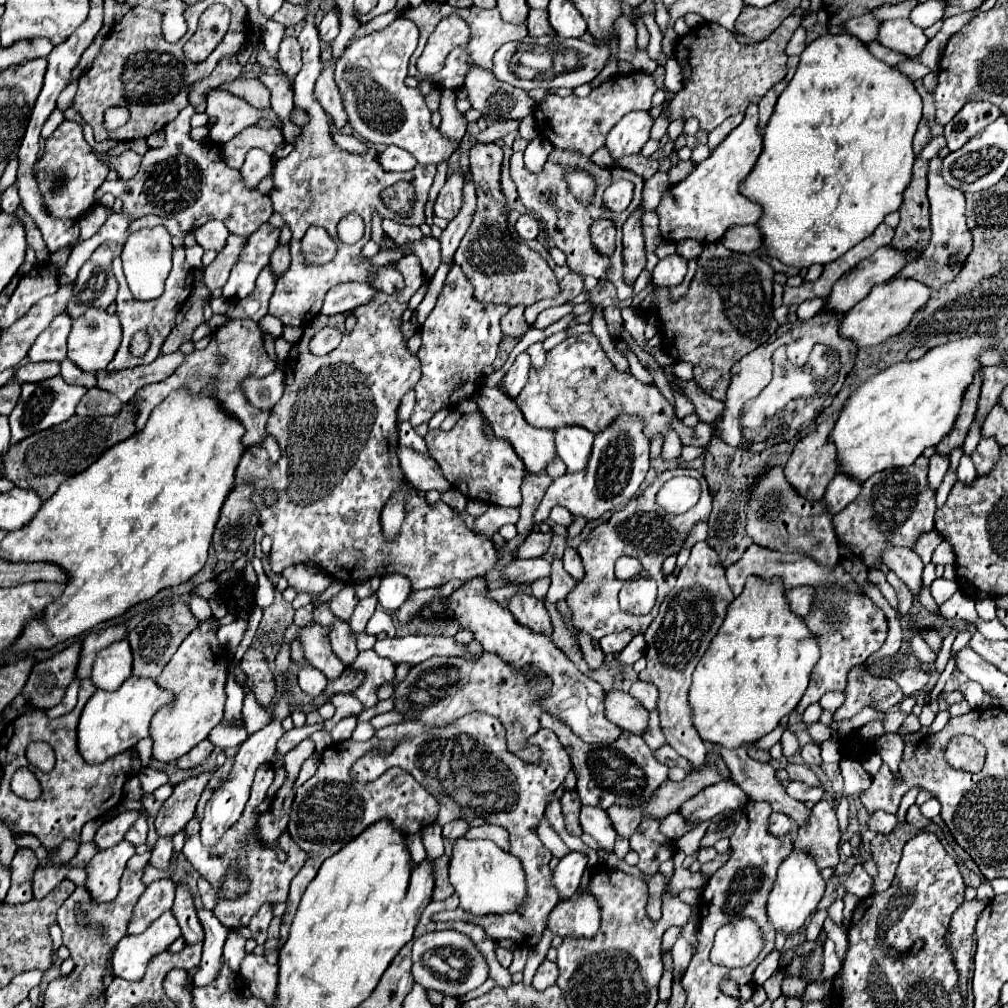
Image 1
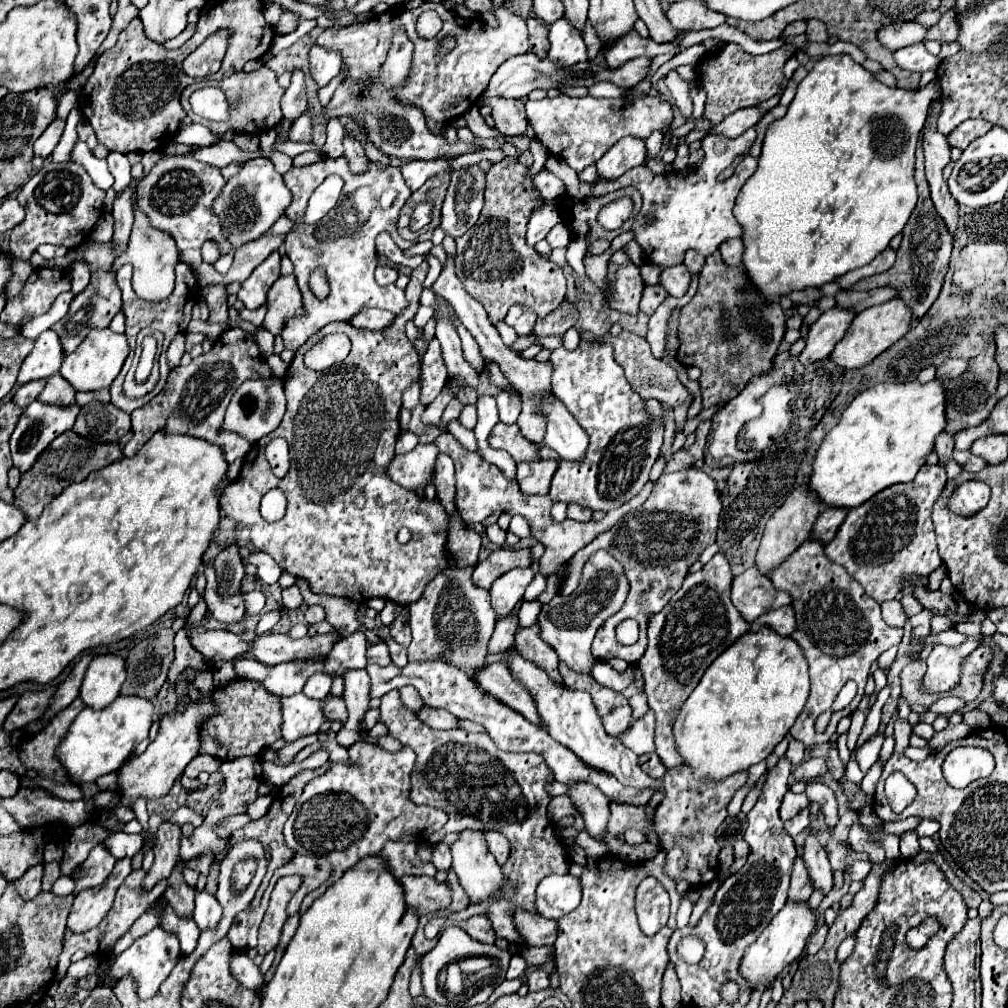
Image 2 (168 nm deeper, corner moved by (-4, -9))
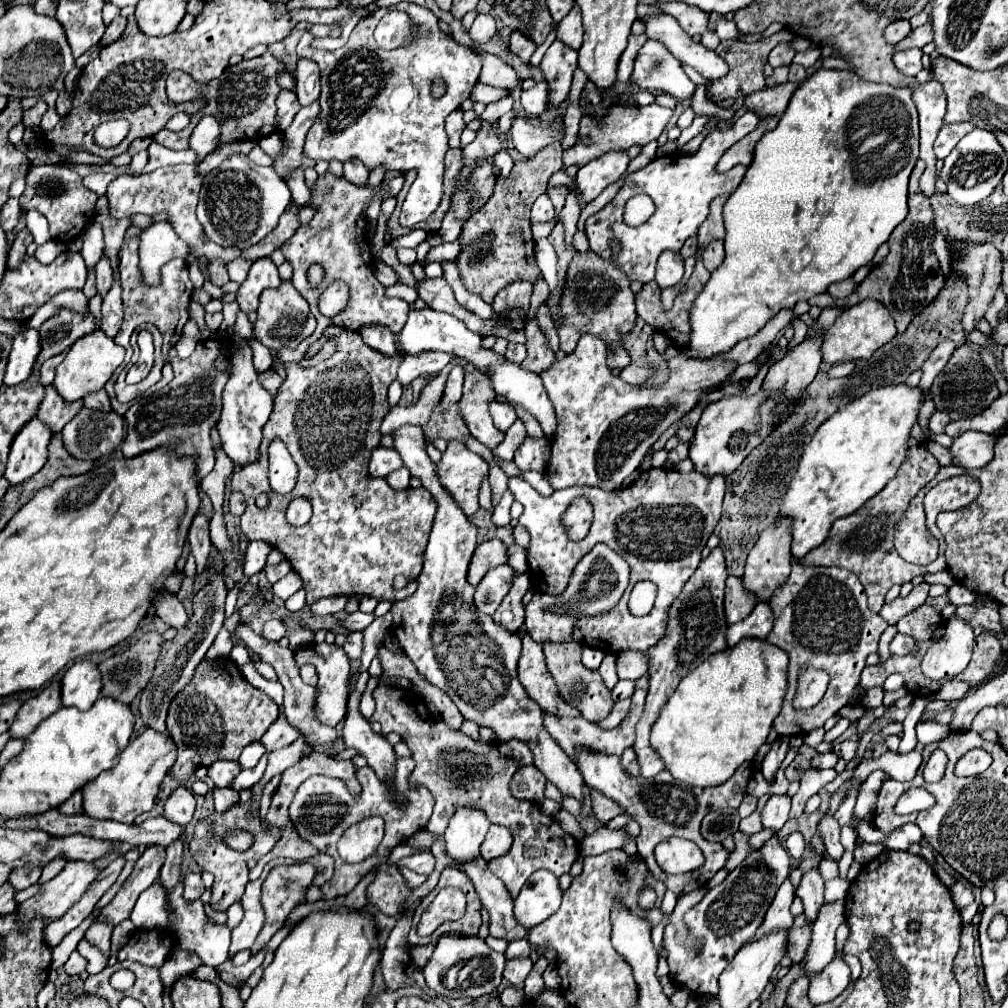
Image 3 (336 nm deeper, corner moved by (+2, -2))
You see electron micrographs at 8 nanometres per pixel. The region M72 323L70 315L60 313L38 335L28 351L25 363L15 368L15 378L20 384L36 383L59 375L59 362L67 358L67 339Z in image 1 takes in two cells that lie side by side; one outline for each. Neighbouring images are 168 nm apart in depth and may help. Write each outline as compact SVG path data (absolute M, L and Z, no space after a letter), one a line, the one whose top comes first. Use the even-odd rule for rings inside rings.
M60 313L50 322L49 327L38 335L30 351L29 362L61 362L67 358L67 339L73 323L70 315Z
M29 362L21 364L15 368L15 378L19 383L36 383L50 379L55 375L59 375L60 367L59 362Z

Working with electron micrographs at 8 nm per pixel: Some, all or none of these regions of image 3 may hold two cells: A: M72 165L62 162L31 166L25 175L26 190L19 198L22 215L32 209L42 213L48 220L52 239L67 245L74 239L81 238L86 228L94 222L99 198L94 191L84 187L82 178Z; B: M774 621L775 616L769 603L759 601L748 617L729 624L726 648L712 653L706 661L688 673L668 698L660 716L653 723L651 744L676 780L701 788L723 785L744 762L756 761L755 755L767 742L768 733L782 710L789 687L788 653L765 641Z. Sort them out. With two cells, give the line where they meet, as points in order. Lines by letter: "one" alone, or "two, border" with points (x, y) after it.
A: one
B: two, border (764, 640), (751, 635), (743, 637), (731, 646), (727, 646)

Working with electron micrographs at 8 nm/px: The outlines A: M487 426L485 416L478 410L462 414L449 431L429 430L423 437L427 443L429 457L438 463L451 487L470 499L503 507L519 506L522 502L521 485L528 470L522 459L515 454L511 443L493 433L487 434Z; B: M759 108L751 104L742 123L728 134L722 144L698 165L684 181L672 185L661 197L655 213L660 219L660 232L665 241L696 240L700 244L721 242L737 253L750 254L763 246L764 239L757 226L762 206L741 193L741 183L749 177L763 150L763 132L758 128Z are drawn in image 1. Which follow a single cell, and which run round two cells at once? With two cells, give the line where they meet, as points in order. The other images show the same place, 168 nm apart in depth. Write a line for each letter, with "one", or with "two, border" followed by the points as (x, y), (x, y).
A: one
B: two, border (756, 224), (732, 226), (721, 237), (721, 241)

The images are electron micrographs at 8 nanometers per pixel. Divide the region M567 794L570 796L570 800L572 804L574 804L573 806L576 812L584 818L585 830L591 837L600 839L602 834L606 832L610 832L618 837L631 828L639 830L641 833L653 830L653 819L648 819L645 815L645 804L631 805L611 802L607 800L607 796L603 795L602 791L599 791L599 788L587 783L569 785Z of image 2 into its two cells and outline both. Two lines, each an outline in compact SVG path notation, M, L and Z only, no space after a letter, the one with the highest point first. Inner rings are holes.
M575 783L569 785L568 796L576 812L584 818L585 830L591 837L600 839L607 832L607 822L610 819L610 800L593 784Z
M610 802L610 819L607 822L607 832L618 837L626 830L634 828L641 833L653 830L653 819L645 815L645 804L631 805Z

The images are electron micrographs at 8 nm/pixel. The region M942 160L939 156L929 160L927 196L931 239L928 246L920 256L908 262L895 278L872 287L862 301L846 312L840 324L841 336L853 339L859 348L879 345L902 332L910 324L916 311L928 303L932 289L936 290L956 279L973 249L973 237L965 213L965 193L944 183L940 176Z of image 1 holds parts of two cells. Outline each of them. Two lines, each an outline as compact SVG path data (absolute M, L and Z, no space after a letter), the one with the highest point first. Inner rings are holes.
M939 156L929 160L928 190L931 239L920 256L908 262L895 278L913 278L918 282L925 283L928 288L936 290L947 283L952 283L962 271L964 262L973 249L973 237L966 219L965 193L959 189L953 189L944 183L940 176L942 158Z
M891 278L875 285L862 301L846 312L839 332L841 336L853 339L859 348L879 345L910 324L916 311L924 308L930 300L931 290L925 283L913 278Z

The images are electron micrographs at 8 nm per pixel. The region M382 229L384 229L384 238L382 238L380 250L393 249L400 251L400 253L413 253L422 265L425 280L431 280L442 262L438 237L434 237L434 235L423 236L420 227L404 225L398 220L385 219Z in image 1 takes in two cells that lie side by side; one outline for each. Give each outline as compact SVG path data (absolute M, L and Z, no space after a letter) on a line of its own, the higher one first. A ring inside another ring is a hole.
M385 219L382 223L382 229L384 229L384 234L389 235L402 246L409 241L417 241L423 237L420 227L404 225L404 223L399 223L398 220Z
M384 234L380 250L388 251L391 249L400 251L400 253L413 253L416 255L422 265L422 272L426 281L431 280L442 262L439 239L434 235L423 236L420 240L409 241L402 246L396 243L392 237Z

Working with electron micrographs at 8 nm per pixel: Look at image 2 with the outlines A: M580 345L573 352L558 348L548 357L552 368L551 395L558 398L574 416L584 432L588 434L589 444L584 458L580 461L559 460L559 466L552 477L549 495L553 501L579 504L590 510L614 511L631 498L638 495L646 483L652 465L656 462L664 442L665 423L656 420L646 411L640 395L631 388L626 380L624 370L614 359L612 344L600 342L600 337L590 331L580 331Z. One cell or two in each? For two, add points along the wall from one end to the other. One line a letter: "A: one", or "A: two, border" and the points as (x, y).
A: one

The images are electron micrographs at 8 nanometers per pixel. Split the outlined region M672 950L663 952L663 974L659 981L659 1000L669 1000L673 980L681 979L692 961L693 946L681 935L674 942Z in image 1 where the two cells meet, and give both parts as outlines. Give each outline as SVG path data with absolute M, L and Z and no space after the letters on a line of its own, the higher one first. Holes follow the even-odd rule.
M679 935L672 947L672 964L674 965L672 976L673 980L678 980L681 979L688 965L690 965L690 961L692 961L693 946Z
M666 950L662 954L663 958L663 974L659 981L659 1000L669 1000L671 993L671 985L673 982L672 970L674 965L672 964L672 953L671 950Z

